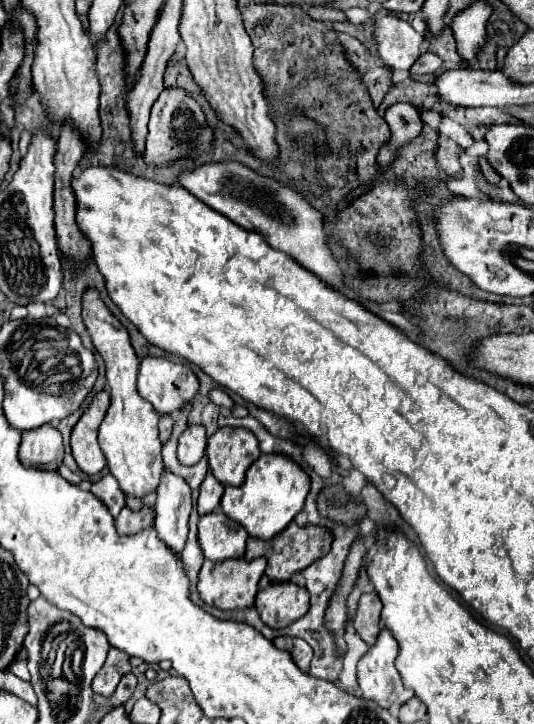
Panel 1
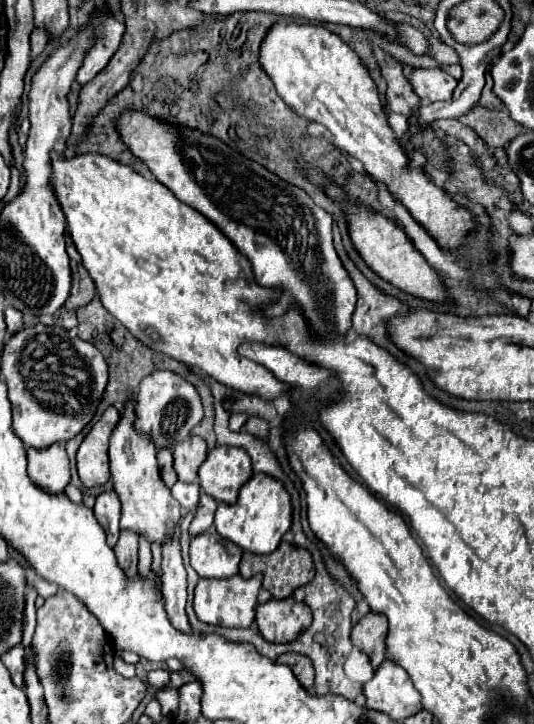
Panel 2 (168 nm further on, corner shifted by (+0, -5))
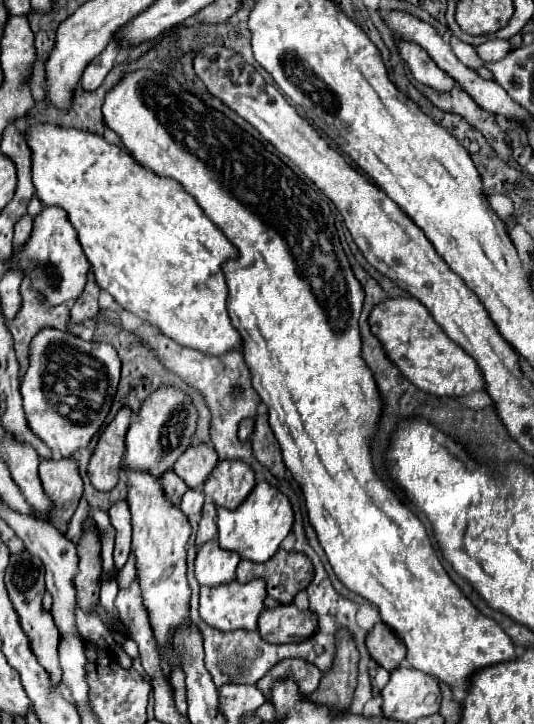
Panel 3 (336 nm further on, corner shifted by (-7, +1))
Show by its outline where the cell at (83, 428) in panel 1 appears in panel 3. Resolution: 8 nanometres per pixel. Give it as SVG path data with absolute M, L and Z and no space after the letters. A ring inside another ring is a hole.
M121 407L115 419L99 435L97 447L89 459L89 469L87 469L89 479L97 491L111 491L117 485L129 421L131 421L131 409Z

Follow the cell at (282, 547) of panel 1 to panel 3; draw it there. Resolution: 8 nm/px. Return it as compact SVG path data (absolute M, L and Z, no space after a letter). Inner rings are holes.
M279 549L267 563L251 563L243 559L237 567L237 581L249 583L257 577L265 579L267 595L279 603L291 603L293 597L311 583L313 563L307 555L285 549Z

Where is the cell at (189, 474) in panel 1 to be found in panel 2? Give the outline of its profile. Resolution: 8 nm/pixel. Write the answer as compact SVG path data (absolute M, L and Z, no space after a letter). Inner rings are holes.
M178 481L172 487L172 497L180 503L180 507L184 511L194 511L196 509L196 505L198 505L198 493L200 493L200 485L198 483L184 485L184 483Z

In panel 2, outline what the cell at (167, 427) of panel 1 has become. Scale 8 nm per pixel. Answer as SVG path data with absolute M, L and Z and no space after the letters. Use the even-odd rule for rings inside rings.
M170 449L158 451L158 469L160 469L164 485L170 489L176 483L176 473L174 473L174 467L172 467L172 451Z

